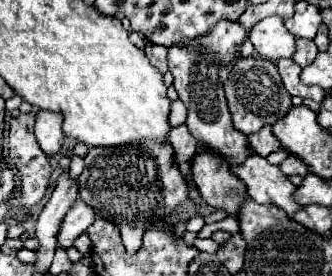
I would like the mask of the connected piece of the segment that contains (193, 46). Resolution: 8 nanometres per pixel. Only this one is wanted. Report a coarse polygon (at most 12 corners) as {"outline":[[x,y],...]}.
{"outline":[[239,21],[167,49],[191,135],[231,165],[249,155],[223,81]]}

